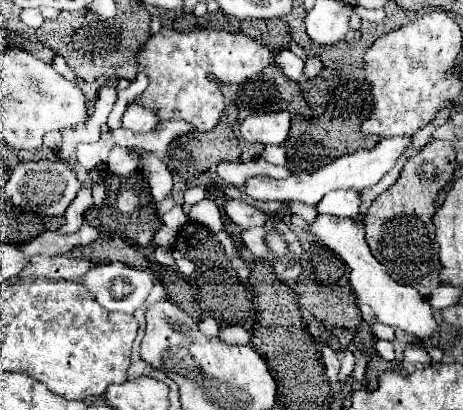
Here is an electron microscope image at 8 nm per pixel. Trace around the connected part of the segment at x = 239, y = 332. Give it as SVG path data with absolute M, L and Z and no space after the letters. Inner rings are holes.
M228 326L228 328L224 328L220 338L226 340L226 342L236 342L236 344L248 344L250 342L250 334L242 326Z

